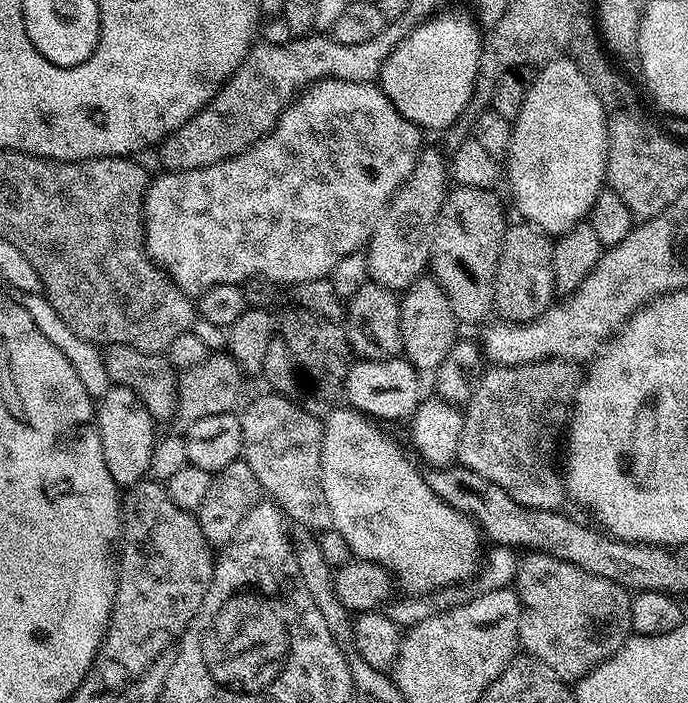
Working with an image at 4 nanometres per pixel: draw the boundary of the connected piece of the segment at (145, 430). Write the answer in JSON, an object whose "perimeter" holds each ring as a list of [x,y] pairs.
{"perimeter":[[[113,386],[112,389],[99,397],[96,408],[96,425],[102,438],[102,458],[106,458],[106,470],[110,470],[110,478],[114,478],[116,487],[127,490],[134,484],[139,484],[141,480],[149,475],[152,466],[152,451],[158,439],[157,421],[153,420],[150,410],[142,406],[138,394],[134,394],[128,388]]]}

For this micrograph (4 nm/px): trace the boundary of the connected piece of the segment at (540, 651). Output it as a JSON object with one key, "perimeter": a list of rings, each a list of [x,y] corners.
{"perimeter":[[[529,551],[516,565],[514,587],[520,595],[520,647],[542,662],[559,680],[581,680],[591,668],[623,646],[633,635],[629,589],[598,578],[570,562]]]}

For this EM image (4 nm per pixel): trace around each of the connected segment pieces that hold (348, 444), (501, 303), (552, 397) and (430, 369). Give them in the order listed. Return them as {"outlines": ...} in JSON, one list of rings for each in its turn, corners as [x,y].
{"outlines":[[[[351,406],[343,407],[323,417],[322,490],[326,494],[326,506],[330,506],[332,528],[346,538],[353,557],[381,564],[394,574],[399,591],[401,588],[404,591],[401,593],[409,597],[427,597],[432,594],[428,592],[460,584],[463,580],[471,581],[479,573],[486,552],[479,525],[451,508],[428,485],[425,473],[420,473],[408,461],[407,454],[380,429],[383,427],[379,423]]],[[[509,223],[504,229],[492,299],[495,311],[500,311],[499,319],[510,324],[525,324],[538,318],[554,303],[557,295],[554,286],[553,237],[530,223],[519,223]]],[[[539,360],[533,364],[489,367],[463,409],[464,425],[456,455],[459,467],[474,470],[474,474],[482,474],[482,478],[490,478],[494,486],[502,486],[502,490],[522,506],[551,512],[563,509],[566,489],[561,469],[556,469],[556,447],[559,444],[561,447],[582,379],[581,369],[576,368],[579,367],[571,360]]],[[[431,274],[420,275],[400,296],[403,359],[410,361],[421,373],[432,374],[450,354],[450,346],[458,339],[458,321],[450,306],[450,298]]]]}

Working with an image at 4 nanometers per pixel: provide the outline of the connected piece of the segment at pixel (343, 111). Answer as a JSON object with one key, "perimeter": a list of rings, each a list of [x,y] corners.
{"perimeter":[[[319,80],[297,95],[292,103],[284,107],[284,113],[276,119],[269,132],[248,149],[232,156],[228,160],[218,162],[214,166],[206,166],[198,170],[185,172],[165,171],[157,175],[149,183],[144,194],[144,251],[154,261],[156,267],[163,268],[164,273],[189,296],[196,298],[200,293],[210,290],[210,286],[219,284],[244,284],[256,277],[271,280],[276,286],[291,286],[298,282],[310,282],[331,277],[334,266],[342,262],[350,254],[361,251],[372,237],[372,227],[380,219],[381,212],[388,206],[393,194],[406,182],[410,170],[414,170],[416,158],[422,151],[420,144],[422,130],[414,122],[402,118],[386,98],[376,82],[350,82],[349,80]]]}

